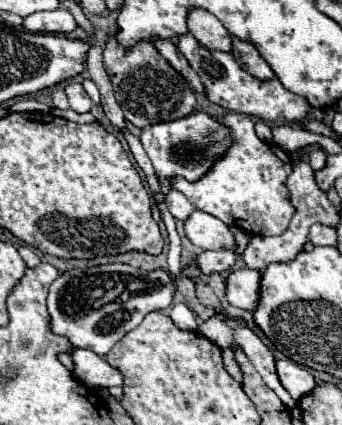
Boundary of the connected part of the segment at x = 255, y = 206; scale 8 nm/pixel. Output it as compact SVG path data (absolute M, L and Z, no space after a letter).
M225 114L223 122L231 128L235 146L197 182L183 178L173 180L173 188L183 192L191 204L229 226L247 230L259 236L279 236L289 226L295 208L291 206L291 194L287 190L287 176L293 166L287 154L275 146L259 140L253 128L253 120L245 114Z

